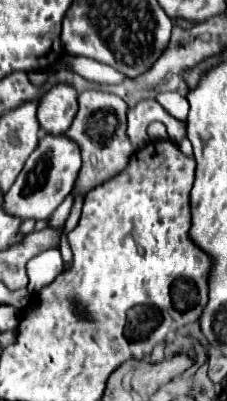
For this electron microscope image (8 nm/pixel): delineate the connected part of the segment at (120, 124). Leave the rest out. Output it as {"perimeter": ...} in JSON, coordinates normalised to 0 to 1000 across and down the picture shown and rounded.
{"perimeter":[[[370,227],[361,237],[344,237],[344,262],[352,262],[352,272],[291,332],[300,347],[335,352],[335,362],[352,367],[352,382],[361,382],[361,421],[344,431],[326,476],[308,481],[326,496],[370,491],[423,461],[449,461],[458,451],[476,451],[502,436],[520,436],[529,426],[546,426],[590,382],[590,367],[555,337],[564,262],[529,242],[449,232],[449,227]]]}

